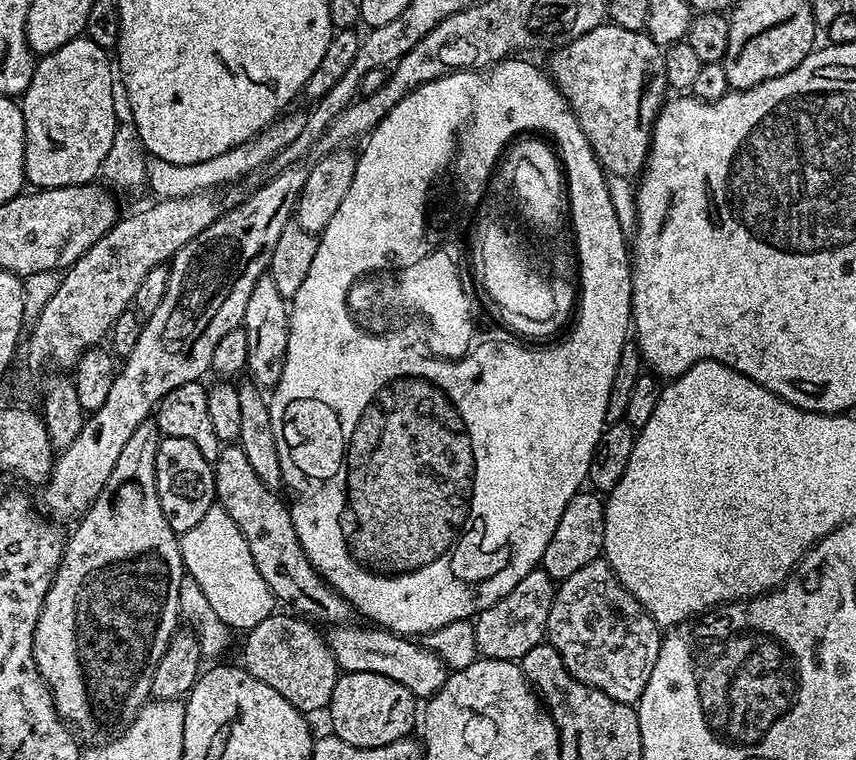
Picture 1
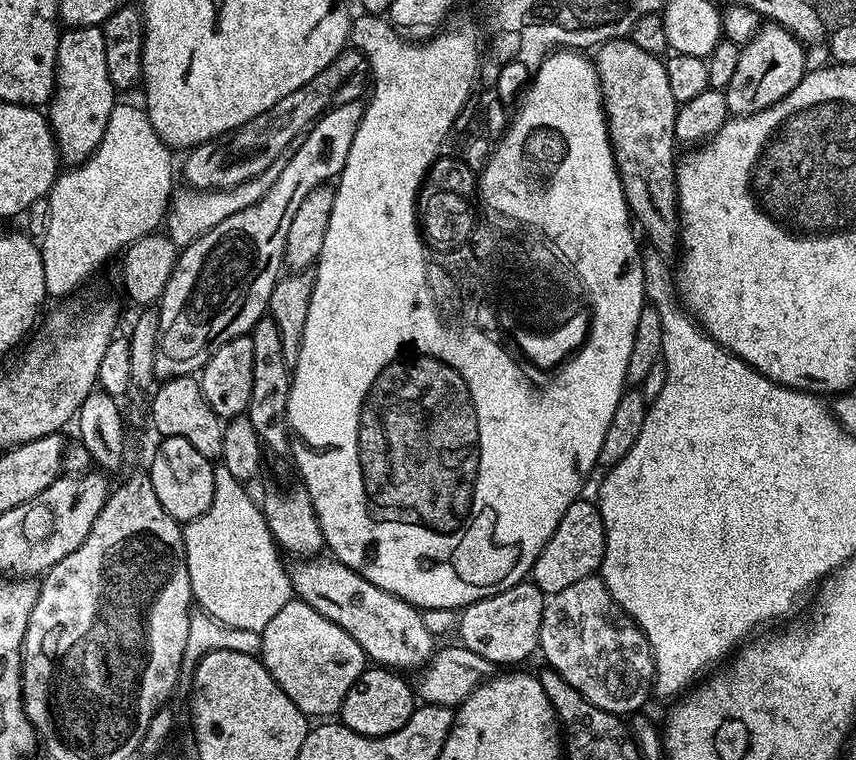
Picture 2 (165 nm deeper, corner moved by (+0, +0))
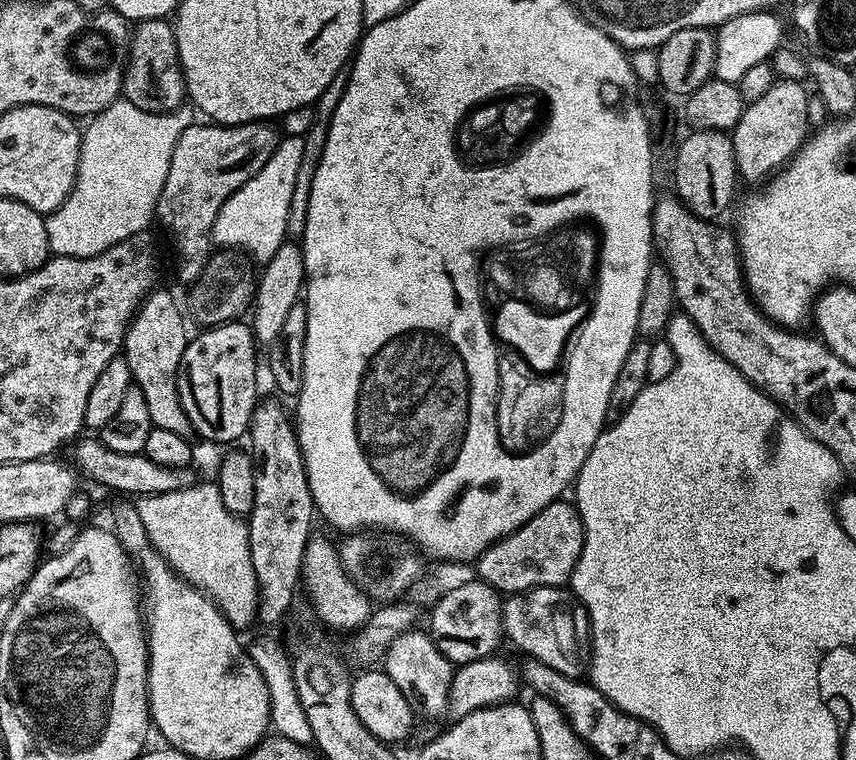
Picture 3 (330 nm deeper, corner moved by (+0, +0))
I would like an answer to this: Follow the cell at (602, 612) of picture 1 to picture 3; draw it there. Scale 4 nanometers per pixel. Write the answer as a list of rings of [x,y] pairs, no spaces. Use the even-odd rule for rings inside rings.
[[[563,587],[533,588],[531,592],[512,594],[504,600],[504,635],[510,641],[513,640],[522,651],[536,660],[541,660],[544,668],[558,670],[569,678],[579,677],[580,652],[576,644],[585,643],[586,629],[589,627],[588,609],[572,595],[571,591]]]

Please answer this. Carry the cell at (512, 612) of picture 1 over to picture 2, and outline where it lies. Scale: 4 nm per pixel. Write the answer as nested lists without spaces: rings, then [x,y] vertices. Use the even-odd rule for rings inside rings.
[[[521,582],[505,586],[478,602],[466,605],[458,616],[459,643],[466,650],[490,661],[495,666],[516,664],[537,651],[540,622],[546,596],[535,584]]]

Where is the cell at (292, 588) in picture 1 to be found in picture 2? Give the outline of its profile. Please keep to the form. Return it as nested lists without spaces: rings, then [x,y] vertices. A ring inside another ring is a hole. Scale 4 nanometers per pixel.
[[[314,558],[301,563],[304,565],[294,572],[293,593],[318,610],[318,614],[342,626],[342,630],[346,630],[346,634],[362,646],[365,657],[373,665],[389,670],[423,669],[434,655],[434,637],[426,626],[422,626],[420,612],[399,596],[391,596],[335,559],[322,559]]]

